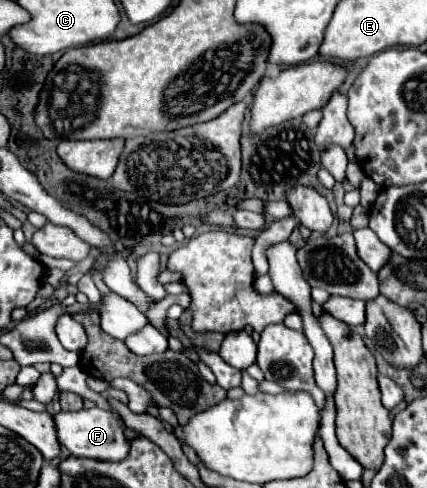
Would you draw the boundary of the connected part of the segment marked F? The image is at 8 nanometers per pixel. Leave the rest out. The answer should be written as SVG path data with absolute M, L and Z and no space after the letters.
M95 406L89 410L83 408L77 412L59 412L53 416L53 422L59 444L65 446L73 456L117 462L129 454L129 442L123 436L123 420L115 410L101 410Z

